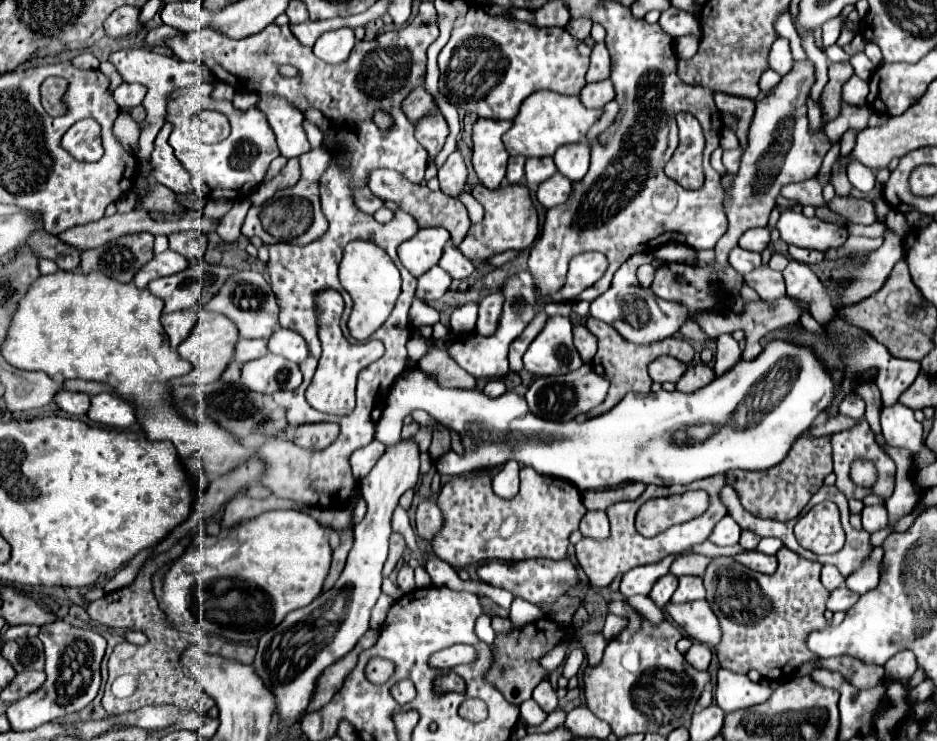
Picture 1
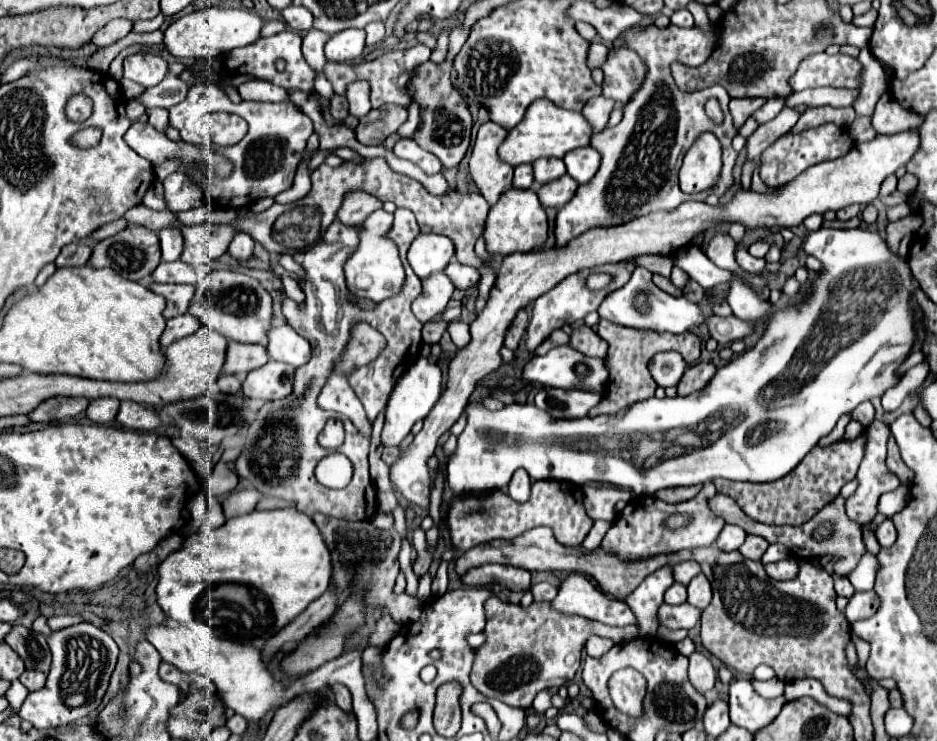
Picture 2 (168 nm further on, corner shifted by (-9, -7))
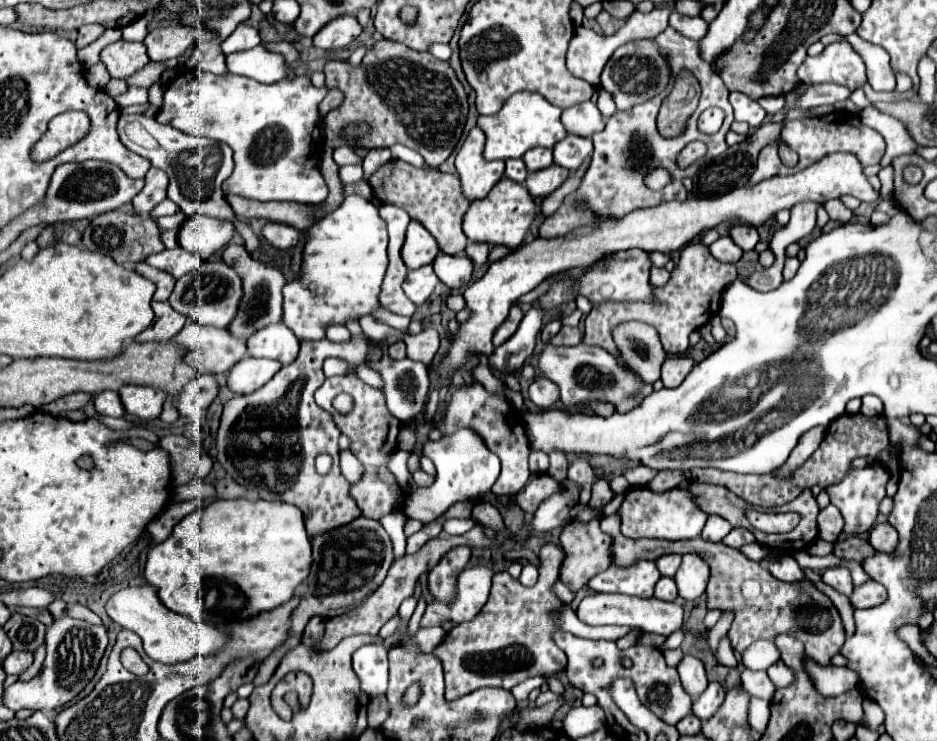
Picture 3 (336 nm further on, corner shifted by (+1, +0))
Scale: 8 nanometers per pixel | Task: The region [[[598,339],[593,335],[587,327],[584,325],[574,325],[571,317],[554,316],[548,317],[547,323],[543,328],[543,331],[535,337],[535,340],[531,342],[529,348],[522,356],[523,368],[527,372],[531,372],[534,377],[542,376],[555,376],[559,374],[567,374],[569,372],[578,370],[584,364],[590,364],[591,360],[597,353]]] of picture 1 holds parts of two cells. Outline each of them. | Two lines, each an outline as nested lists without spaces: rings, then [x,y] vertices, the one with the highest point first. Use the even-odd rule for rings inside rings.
[[[548,317],[543,331],[522,356],[523,368],[534,377],[567,374],[583,366],[573,343],[571,317]]]
[[[573,325],[573,343],[583,359],[584,364],[590,364],[597,353],[598,339],[584,325]]]

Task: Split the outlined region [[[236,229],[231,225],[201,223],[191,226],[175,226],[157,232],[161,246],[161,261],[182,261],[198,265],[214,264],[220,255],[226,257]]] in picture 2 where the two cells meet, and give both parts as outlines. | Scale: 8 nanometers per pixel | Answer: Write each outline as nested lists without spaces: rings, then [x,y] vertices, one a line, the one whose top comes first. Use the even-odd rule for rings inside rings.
[[[208,222],[182,226],[184,245],[181,248],[179,261],[188,263],[192,267],[216,263],[214,259],[218,259],[220,255],[226,257],[236,232],[237,230],[231,225],[213,225]]]
[[[181,227],[161,229],[157,232],[161,246],[161,261],[171,262],[179,260],[181,248],[184,245]]]

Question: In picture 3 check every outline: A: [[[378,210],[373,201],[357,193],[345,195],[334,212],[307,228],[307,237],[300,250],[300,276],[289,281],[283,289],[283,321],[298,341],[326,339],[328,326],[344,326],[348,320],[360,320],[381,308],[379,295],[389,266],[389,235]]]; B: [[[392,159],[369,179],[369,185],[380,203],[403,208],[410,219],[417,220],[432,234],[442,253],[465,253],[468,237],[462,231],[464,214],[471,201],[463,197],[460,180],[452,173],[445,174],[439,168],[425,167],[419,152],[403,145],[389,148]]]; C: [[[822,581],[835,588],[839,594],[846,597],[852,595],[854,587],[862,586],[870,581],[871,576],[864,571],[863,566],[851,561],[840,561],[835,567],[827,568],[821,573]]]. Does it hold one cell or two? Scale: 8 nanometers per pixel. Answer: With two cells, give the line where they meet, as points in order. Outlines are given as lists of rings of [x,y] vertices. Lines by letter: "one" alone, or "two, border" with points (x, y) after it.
A: one
B: two, border (392, 159), (399, 159), (418, 167), (424, 167)
C: two, border (838, 563), (850, 571), (850, 579), (854, 586)

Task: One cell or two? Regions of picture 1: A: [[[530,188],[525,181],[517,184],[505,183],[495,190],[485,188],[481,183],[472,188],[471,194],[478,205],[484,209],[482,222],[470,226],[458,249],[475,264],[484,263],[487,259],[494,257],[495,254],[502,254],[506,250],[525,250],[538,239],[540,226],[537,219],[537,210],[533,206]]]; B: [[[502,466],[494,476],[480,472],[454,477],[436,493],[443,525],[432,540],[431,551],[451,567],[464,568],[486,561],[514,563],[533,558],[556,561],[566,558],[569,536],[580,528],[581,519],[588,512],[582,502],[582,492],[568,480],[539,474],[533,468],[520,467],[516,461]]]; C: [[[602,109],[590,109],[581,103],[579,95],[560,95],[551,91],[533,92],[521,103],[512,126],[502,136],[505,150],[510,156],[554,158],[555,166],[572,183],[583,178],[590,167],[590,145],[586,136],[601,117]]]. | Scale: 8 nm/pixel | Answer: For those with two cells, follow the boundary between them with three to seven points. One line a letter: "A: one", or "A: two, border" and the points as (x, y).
A: one
B: two, border (520, 467), (518, 491), (509, 498), (499, 496), (492, 489), (492, 476)
C: two, border (585, 141), (581, 140), (570, 144), (562, 144), (552, 154), (553, 156)

